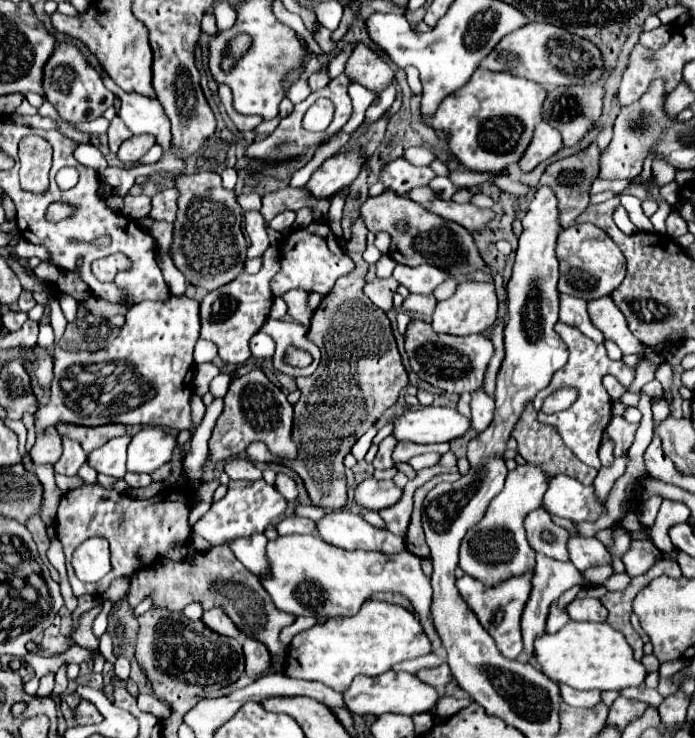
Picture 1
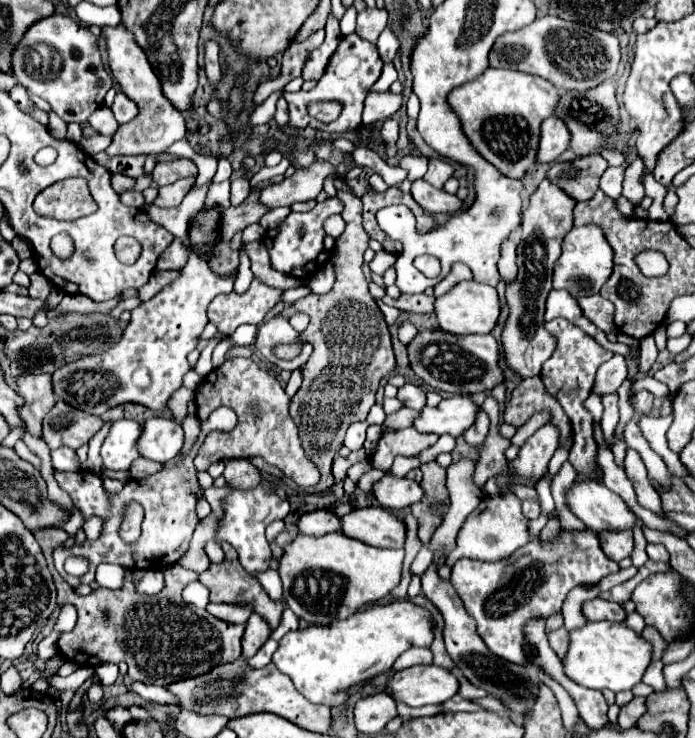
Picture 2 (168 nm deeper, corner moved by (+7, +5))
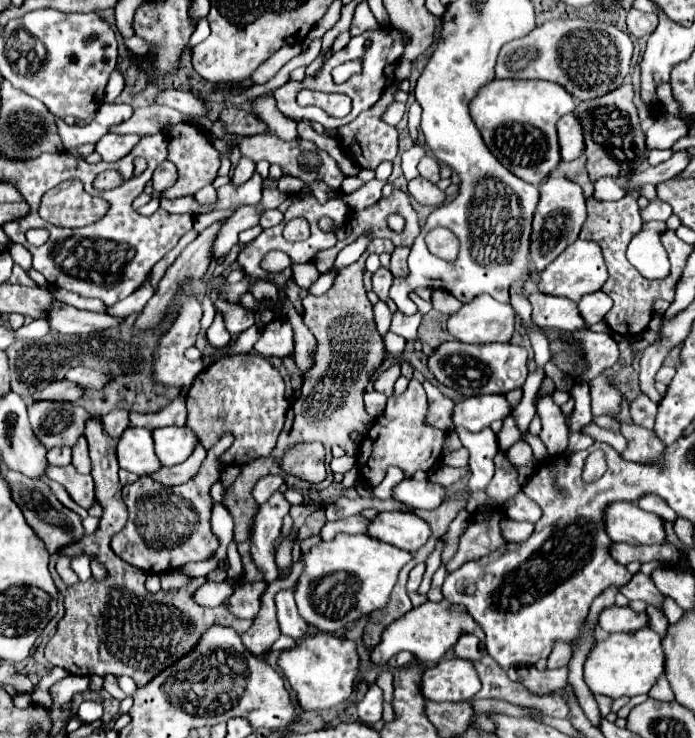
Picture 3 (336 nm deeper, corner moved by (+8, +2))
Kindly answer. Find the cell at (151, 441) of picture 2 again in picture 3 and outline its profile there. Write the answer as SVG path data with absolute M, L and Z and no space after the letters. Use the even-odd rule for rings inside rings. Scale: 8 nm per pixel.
M163 426L153 430L155 454L163 466L175 466L187 460L197 444L197 436L187 426Z

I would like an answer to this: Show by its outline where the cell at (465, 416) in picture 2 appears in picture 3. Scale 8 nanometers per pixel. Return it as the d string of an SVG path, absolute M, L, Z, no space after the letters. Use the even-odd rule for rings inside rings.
M473 396L463 402L457 402L453 408L453 424L469 432L479 432L495 420L507 418L511 412L505 396Z

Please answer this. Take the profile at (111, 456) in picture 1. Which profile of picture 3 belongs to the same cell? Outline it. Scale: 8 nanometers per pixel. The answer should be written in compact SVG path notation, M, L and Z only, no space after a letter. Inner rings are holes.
M127 428L117 440L119 468L139 476L147 476L159 470L159 460L153 452L153 438L147 428Z

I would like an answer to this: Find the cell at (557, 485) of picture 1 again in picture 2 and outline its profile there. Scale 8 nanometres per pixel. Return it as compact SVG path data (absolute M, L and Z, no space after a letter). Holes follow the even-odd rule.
M576 483L566 493L566 501L572 513L592 531L624 531L634 529L638 523L638 517L628 509L622 497L604 483Z

